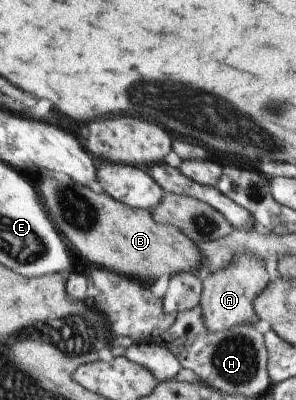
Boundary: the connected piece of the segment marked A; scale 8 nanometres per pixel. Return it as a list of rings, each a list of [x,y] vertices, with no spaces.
[[[245,253],[237,255],[235,260],[224,269],[216,271],[202,270],[198,274],[201,280],[199,308],[203,318],[203,326],[207,332],[219,327],[230,329],[243,323],[256,323],[257,317],[253,310],[254,300],[269,282],[264,261]]]

